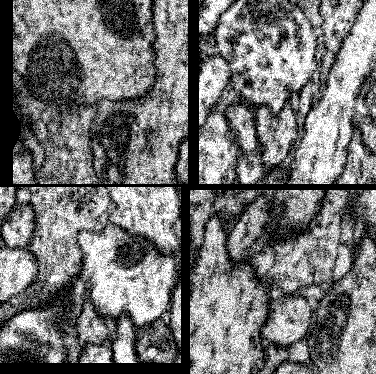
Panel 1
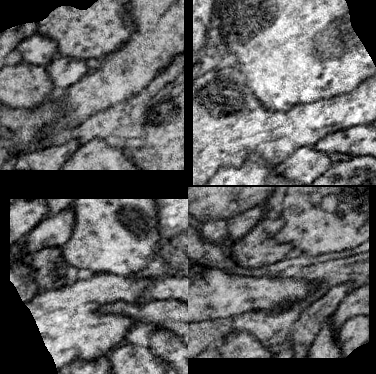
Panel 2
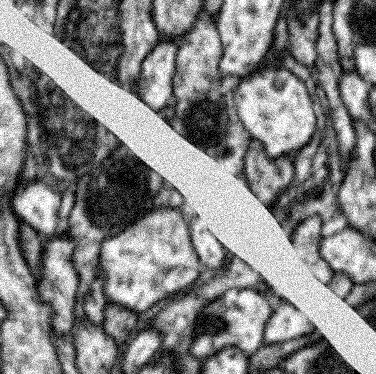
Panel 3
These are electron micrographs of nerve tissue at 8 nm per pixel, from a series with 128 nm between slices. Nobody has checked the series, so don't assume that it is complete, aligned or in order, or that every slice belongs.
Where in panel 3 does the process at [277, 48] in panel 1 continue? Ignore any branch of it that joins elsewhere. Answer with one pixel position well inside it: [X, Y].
[275, 106]

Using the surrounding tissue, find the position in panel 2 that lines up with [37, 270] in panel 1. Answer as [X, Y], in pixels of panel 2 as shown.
[47, 111]

